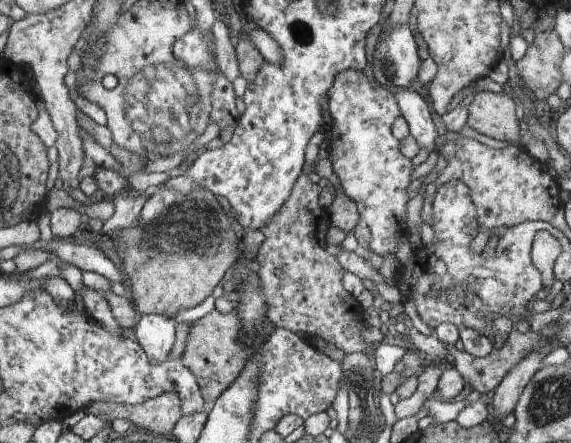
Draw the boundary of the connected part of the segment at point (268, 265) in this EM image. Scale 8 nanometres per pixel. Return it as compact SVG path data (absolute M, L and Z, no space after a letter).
M319 131L307 146L305 169L291 197L267 225L258 229L265 239L253 259L259 265L257 272L268 301L267 317L277 328L304 333L308 339L321 338L345 354L371 353L380 343L373 340L367 342L367 337L364 337L366 323L363 307L344 286L346 270L339 261L336 249L324 239L325 232L331 226L329 210L319 205L322 188L309 177L315 173L321 159L321 147L327 138L327 132Z

